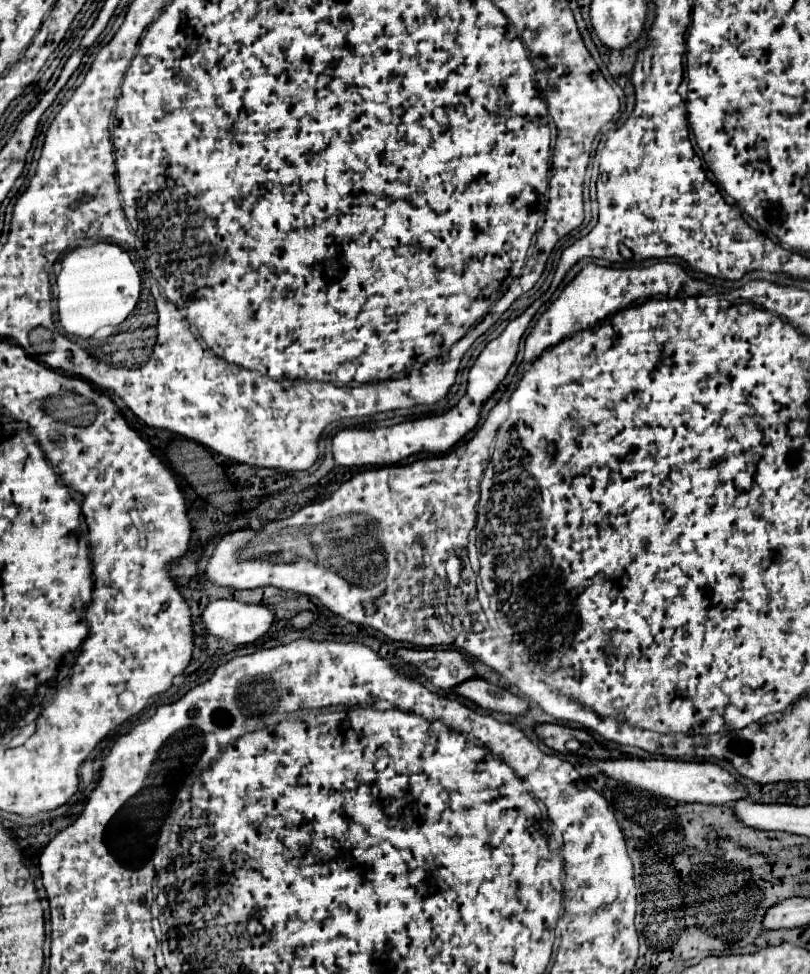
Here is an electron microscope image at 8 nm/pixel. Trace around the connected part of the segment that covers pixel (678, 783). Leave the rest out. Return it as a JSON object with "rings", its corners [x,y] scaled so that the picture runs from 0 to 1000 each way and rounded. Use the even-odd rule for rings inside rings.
{"rings":[[[737,778],[727,780],[730,786],[740,789],[749,799],[772,803],[789,811],[816,815],[838,823],[870,823],[870,825],[898,825],[920,819],[925,813],[893,789],[880,782],[841,782],[841,780],[794,780],[794,778]]]}

